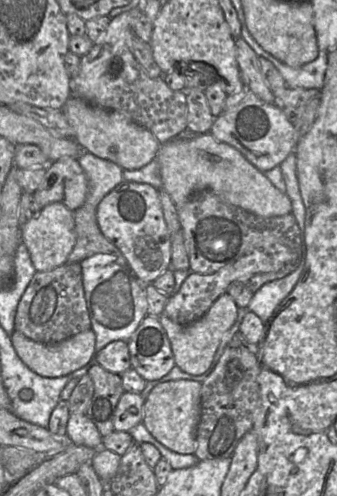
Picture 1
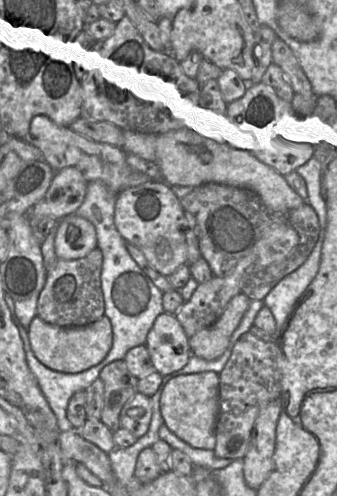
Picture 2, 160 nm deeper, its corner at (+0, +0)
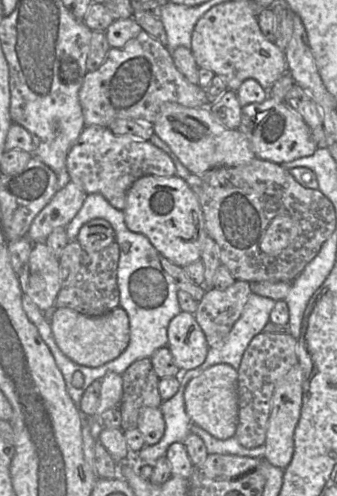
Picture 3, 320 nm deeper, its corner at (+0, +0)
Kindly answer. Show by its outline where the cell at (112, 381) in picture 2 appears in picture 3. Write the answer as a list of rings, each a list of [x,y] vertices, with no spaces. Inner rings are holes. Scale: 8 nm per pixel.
[[[144,358],[132,363],[122,374],[123,395],[118,409],[121,414],[120,430],[136,429],[140,413],[145,408],[160,408],[160,378],[151,360]]]

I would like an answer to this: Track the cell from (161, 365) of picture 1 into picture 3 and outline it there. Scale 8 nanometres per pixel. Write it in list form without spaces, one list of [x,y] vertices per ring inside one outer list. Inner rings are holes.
[[[180,312],[168,325],[167,348],[180,371],[200,366],[206,359],[209,345],[192,313]]]

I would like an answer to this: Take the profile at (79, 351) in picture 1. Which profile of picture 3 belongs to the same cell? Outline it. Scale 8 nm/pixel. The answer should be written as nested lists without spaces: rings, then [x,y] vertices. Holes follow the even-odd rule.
[[[121,307],[97,317],[85,316],[69,308],[55,308],[50,324],[60,351],[81,366],[92,368],[103,366],[119,357],[130,341],[129,317]]]

